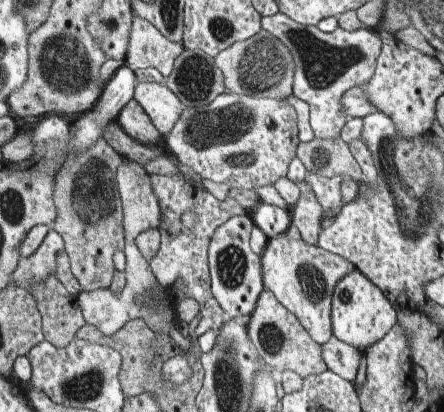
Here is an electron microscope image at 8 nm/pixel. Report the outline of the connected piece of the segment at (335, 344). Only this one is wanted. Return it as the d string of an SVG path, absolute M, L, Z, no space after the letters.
M332 335L330 340L322 345L322 360L334 374L338 374L354 384L364 352Z

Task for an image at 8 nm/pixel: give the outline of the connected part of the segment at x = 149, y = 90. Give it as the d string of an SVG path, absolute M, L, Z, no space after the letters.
M166 82L138 83L134 98L164 137L172 132L174 124L180 120L180 114L184 112L185 106L180 102L180 98L166 86Z

